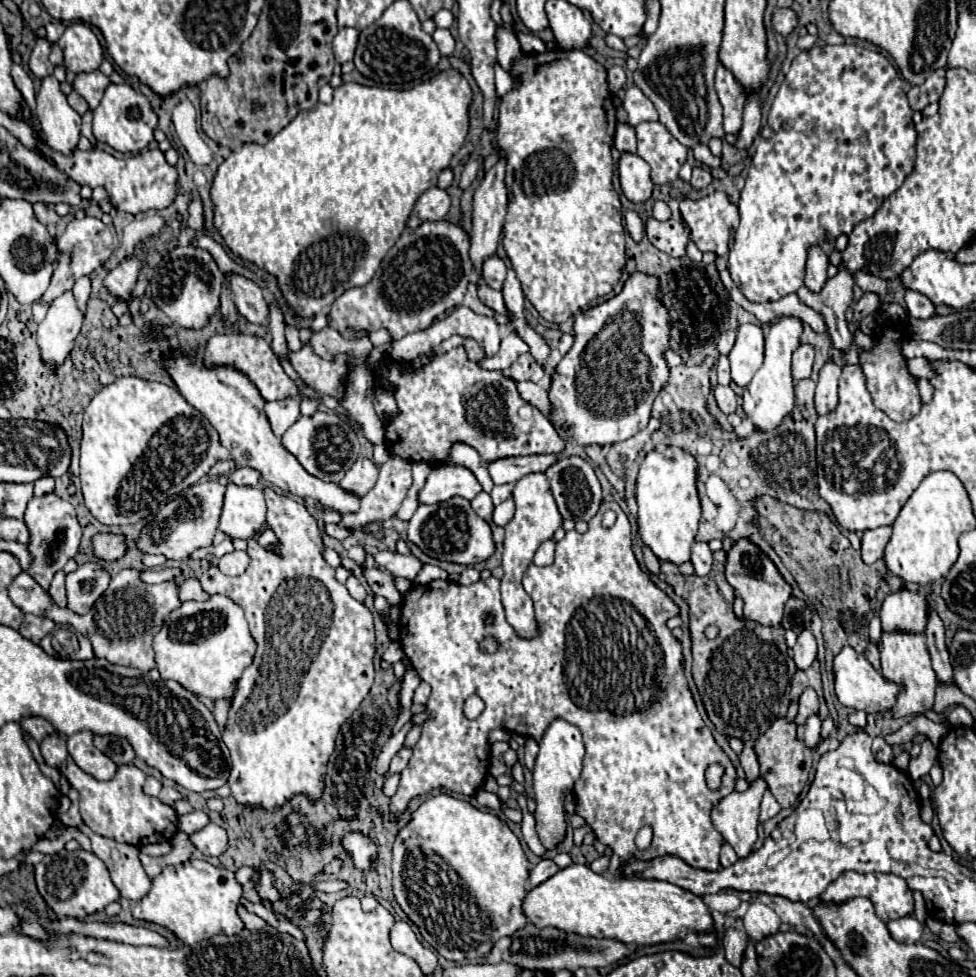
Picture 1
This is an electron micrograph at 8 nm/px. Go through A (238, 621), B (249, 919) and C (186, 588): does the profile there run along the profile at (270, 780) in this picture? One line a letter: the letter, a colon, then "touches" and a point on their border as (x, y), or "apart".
A: touches (250, 632)
B: apart
C: touches (202, 587)

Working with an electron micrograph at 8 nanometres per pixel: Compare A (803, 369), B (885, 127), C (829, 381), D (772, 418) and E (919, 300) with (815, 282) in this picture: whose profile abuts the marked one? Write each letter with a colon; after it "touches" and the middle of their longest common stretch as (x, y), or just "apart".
A: apart
B: touches (806, 260)
C: apart
D: apart
E: apart

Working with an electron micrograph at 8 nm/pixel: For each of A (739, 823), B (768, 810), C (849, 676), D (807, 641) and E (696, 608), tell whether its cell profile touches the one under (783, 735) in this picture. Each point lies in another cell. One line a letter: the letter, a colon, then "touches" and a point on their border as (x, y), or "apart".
A: touches (764, 781)
B: touches (774, 797)
C: apart
D: apart
E: touches (767, 728)

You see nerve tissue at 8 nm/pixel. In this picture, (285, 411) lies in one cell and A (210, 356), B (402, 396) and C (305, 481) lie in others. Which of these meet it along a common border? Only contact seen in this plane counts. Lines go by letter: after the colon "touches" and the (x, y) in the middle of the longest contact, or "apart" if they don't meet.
A: touches (279, 399)
B: apart
C: touches (268, 421)

